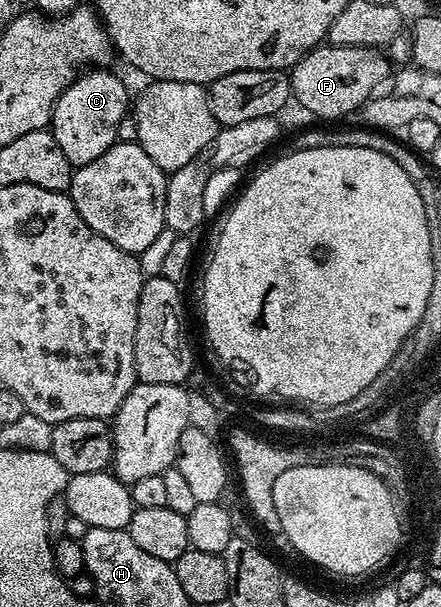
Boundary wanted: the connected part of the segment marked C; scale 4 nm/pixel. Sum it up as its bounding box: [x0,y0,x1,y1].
[50,67,130,167]

